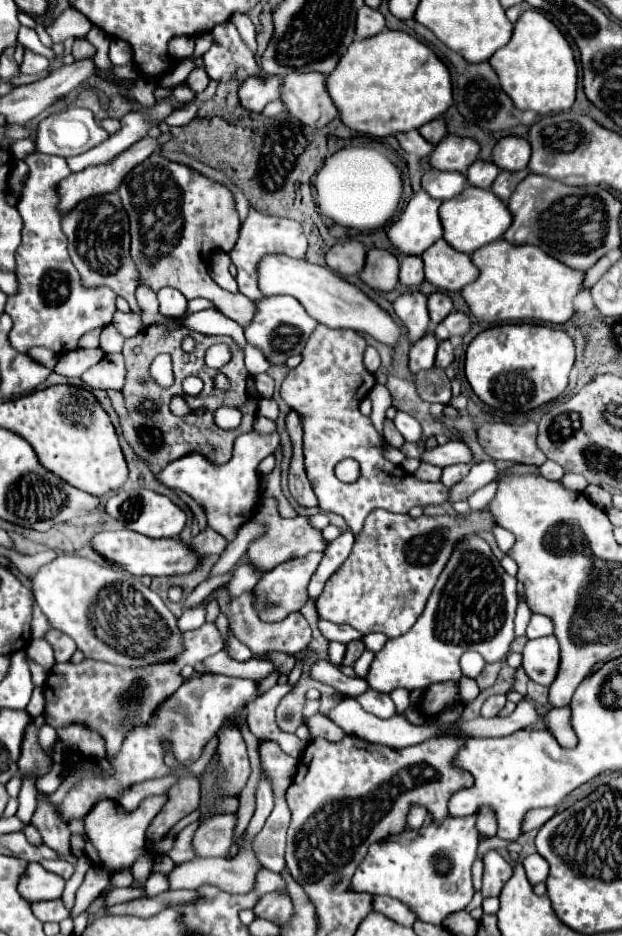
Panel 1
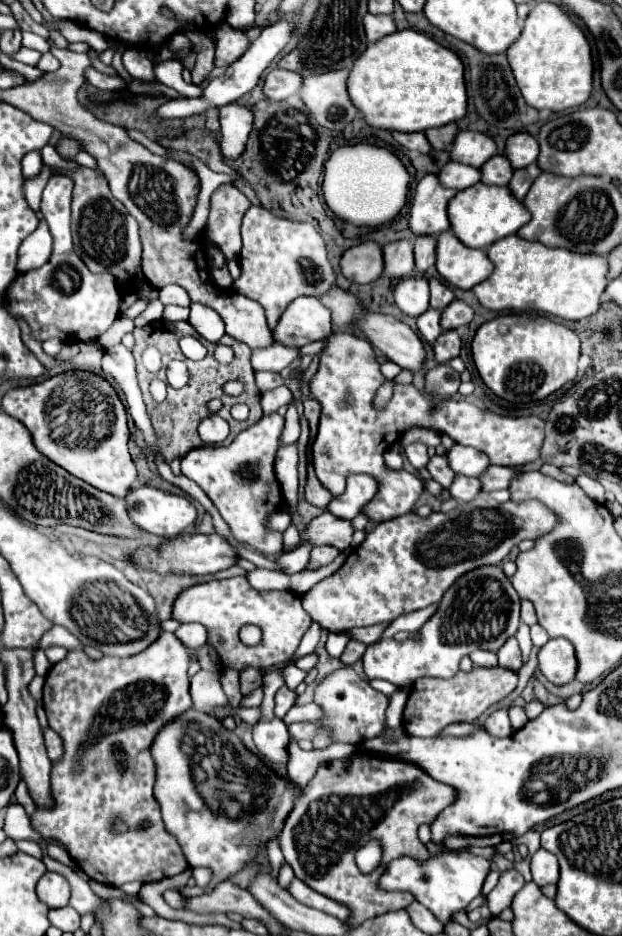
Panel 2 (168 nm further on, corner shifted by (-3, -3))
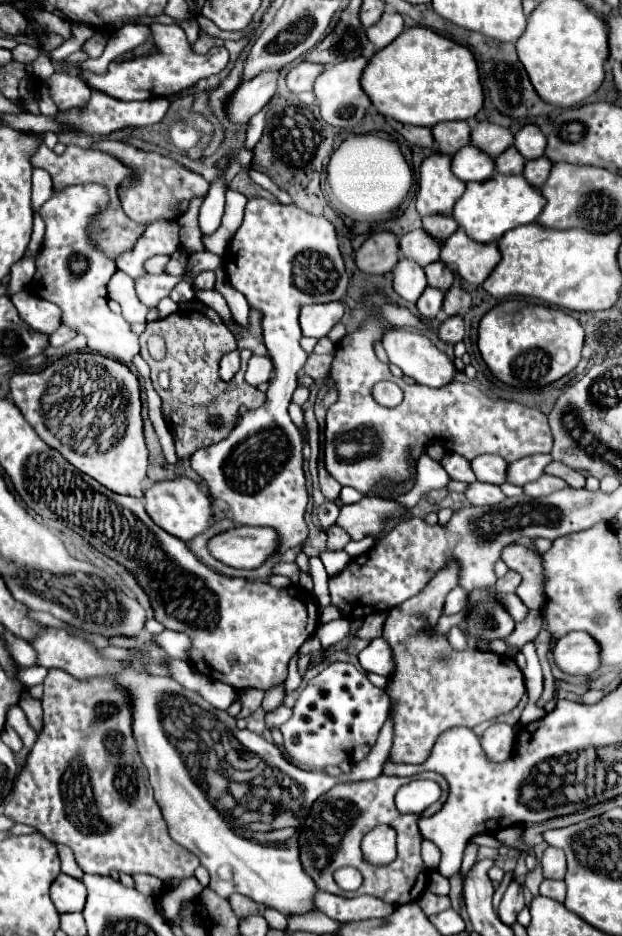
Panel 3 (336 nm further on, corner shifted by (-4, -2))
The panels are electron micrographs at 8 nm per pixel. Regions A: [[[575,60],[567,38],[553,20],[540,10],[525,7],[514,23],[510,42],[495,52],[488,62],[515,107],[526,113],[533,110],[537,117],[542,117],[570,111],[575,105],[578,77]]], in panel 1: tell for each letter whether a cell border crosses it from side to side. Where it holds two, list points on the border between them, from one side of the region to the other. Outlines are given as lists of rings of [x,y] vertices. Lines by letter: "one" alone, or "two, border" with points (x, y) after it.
A: one

